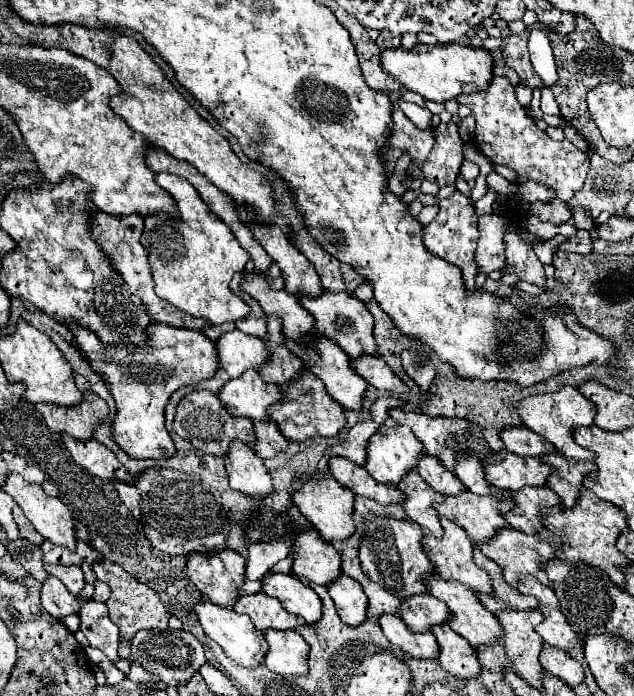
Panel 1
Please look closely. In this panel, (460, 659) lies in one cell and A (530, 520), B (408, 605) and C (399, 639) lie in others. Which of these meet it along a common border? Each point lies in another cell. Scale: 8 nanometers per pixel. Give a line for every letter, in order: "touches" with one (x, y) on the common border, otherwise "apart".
A: apart
B: touches (437, 623)
C: touches (435, 642)

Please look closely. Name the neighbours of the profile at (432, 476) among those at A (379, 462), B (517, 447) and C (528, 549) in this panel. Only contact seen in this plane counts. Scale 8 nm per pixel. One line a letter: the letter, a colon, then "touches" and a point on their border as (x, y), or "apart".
A: touches (417, 461)
B: apart
C: apart

